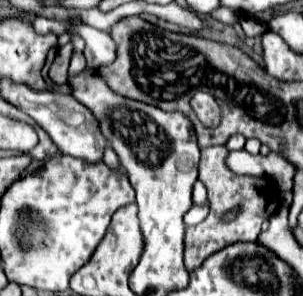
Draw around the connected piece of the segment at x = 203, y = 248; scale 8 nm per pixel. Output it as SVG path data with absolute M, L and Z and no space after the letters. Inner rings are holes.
M215 146L204 149L200 157L200 177L202 183L208 189L208 201L210 201L210 213L208 217L196 225L186 229L184 237L184 265L188 271L194 271L204 263L208 255L214 251L220 251L232 243L238 241L254 241L260 235L260 227L264 221L268 221L280 206L278 193L268 187L270 181L262 179L264 185L258 185L258 179L248 177L248 175L236 175L228 171L226 167L226 157L228 149L225 146ZM236 211L236 217L226 221L224 215Z

